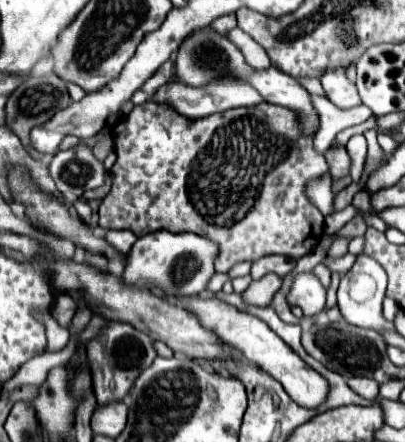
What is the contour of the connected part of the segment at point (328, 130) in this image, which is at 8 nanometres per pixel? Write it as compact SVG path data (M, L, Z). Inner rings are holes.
M314 95L312 101L314 101L314 107L318 109L318 113L322 117L322 133L314 137L314 149L318 149L318 153L324 153L330 147L332 139L336 137L336 133L340 133L346 127L364 123L372 115L372 111L366 105L358 105L354 109L342 111L338 107L334 107L324 97L316 97Z

